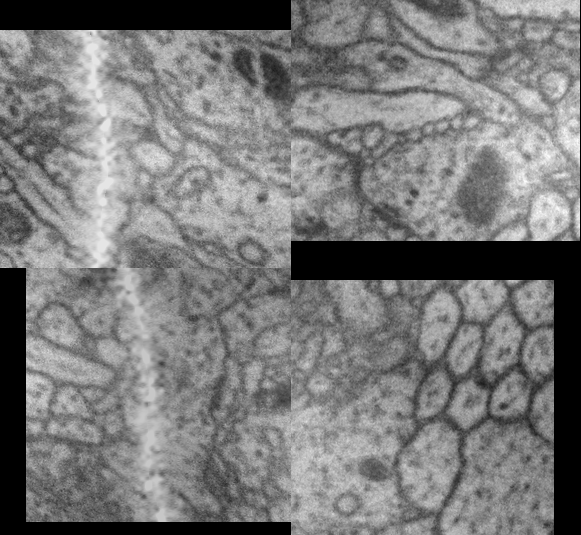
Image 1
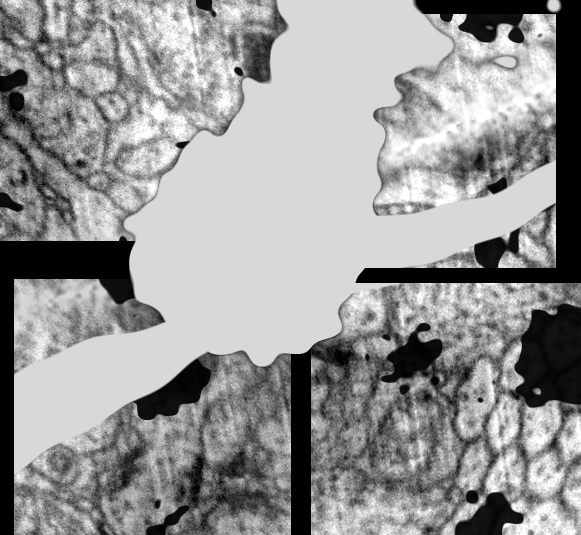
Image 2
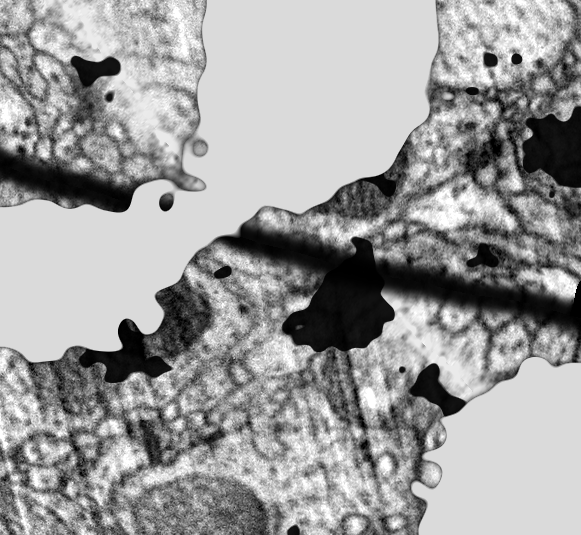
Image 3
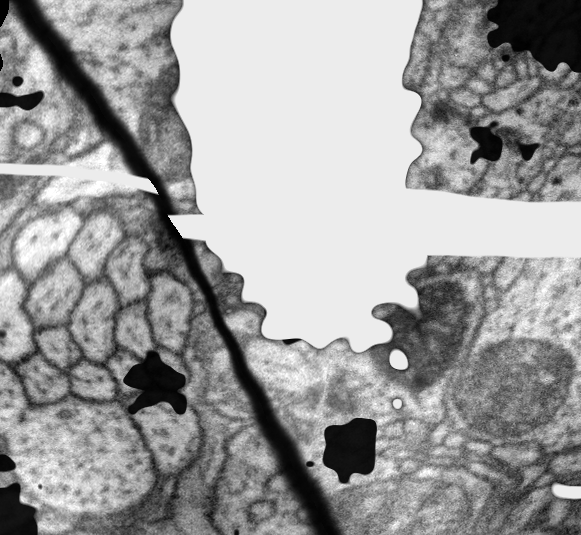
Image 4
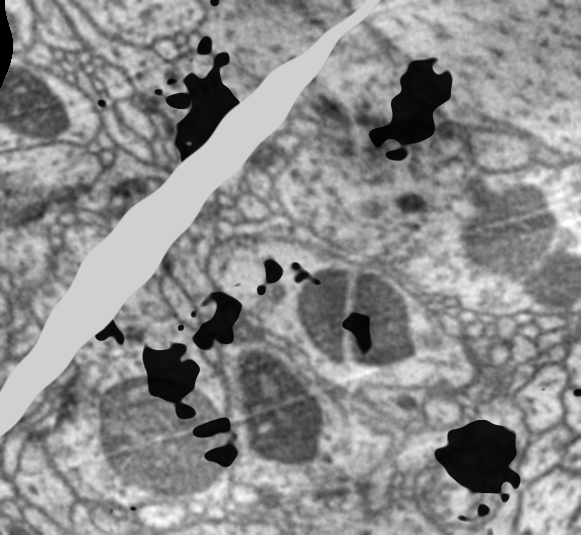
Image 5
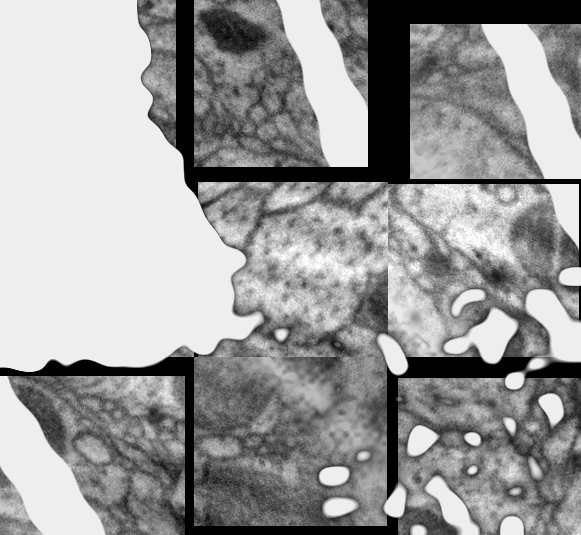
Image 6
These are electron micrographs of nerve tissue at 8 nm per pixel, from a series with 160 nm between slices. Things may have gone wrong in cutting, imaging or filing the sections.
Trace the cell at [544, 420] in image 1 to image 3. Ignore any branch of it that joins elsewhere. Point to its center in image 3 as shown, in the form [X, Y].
[556, 347]

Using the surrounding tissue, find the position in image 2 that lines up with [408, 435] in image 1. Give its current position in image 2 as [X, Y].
[437, 531]

